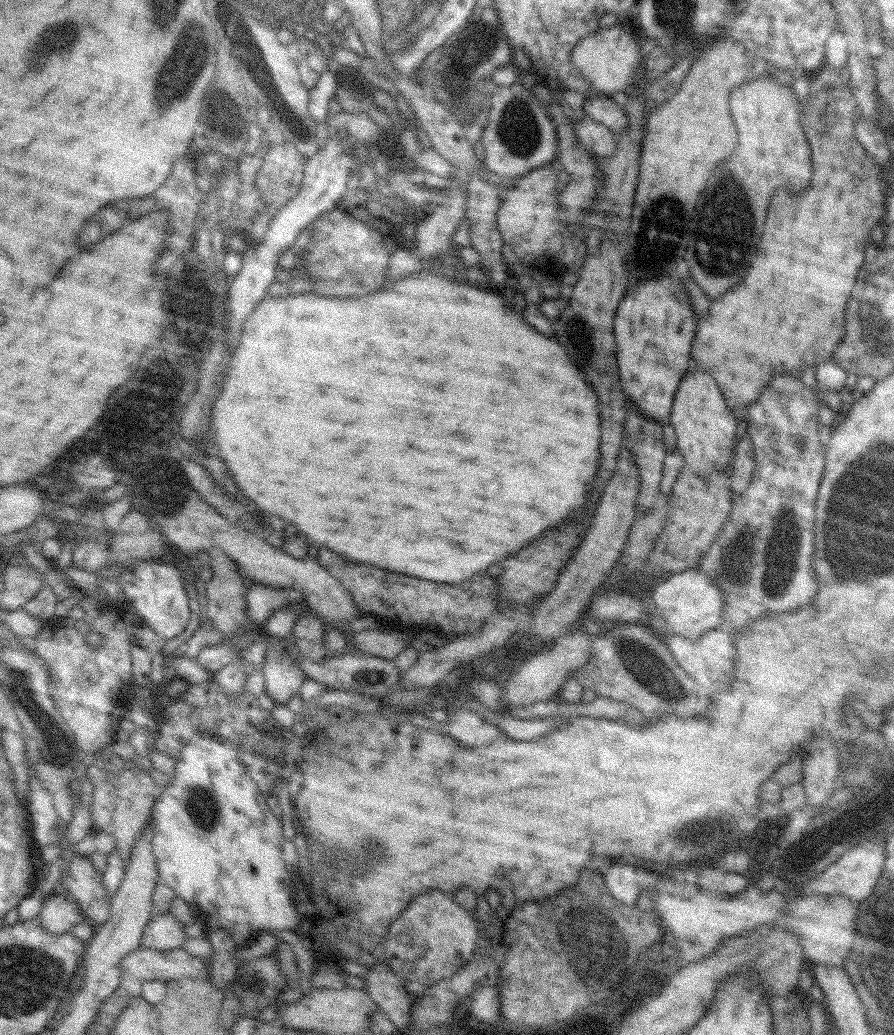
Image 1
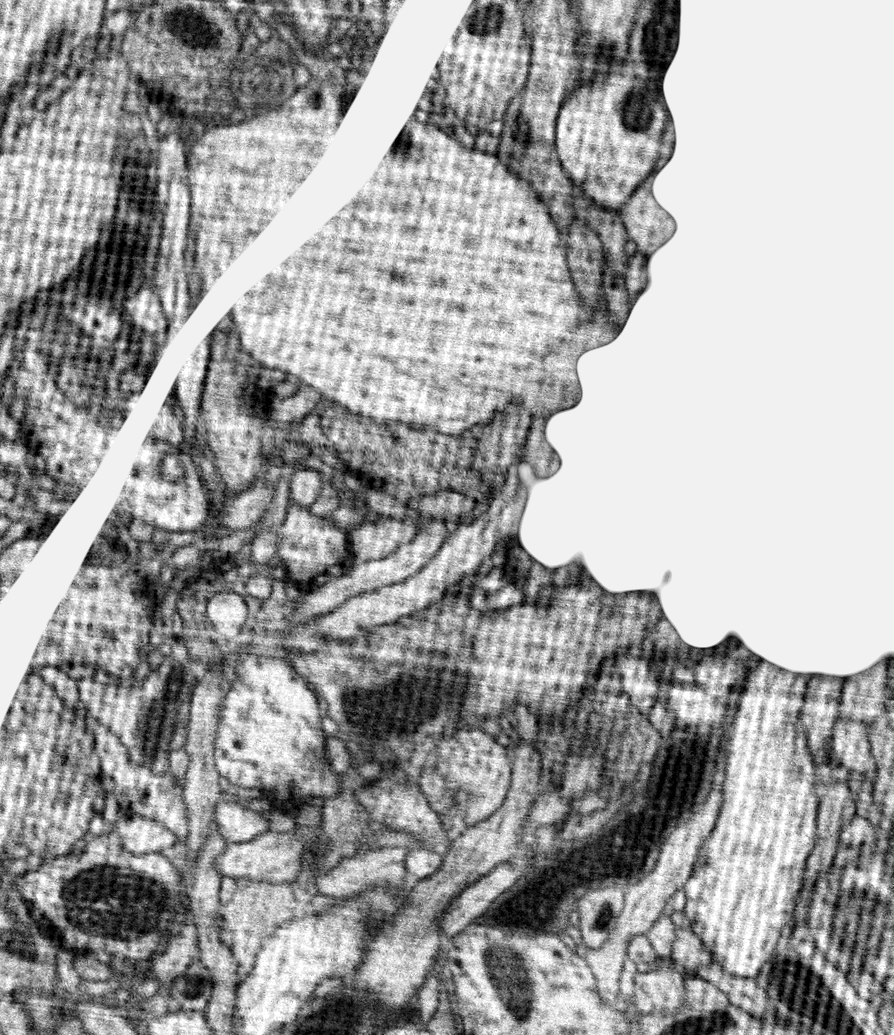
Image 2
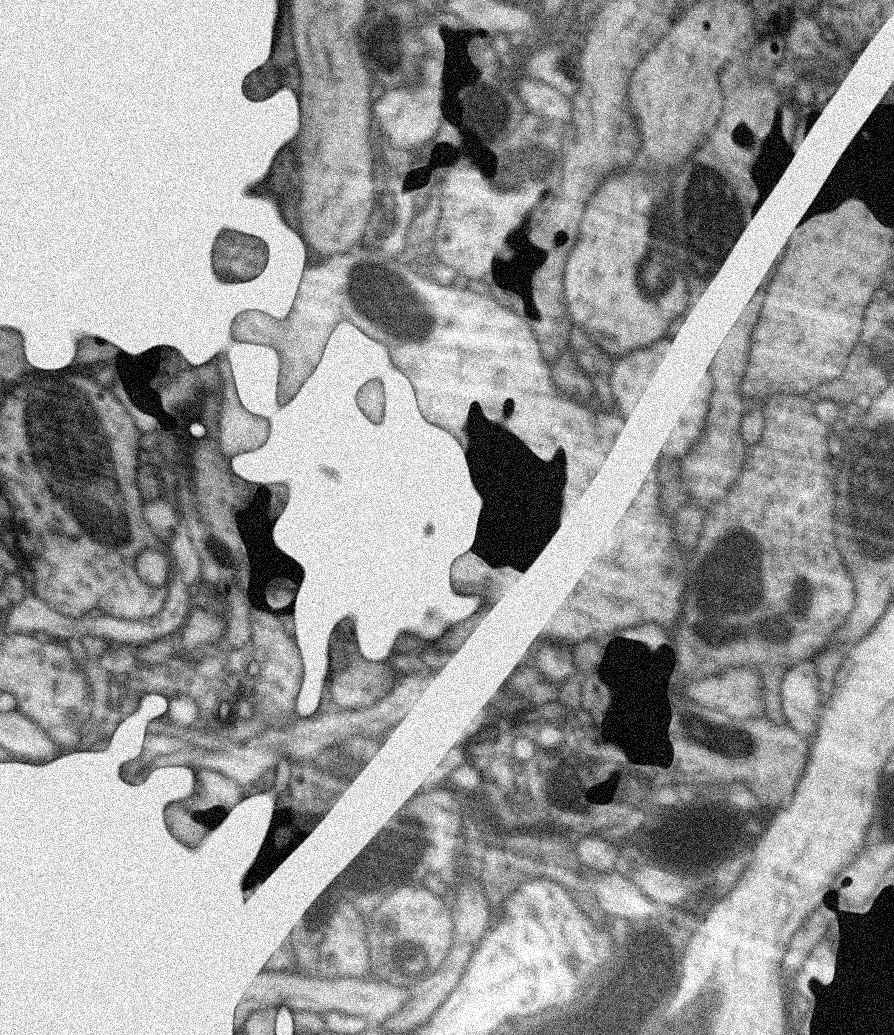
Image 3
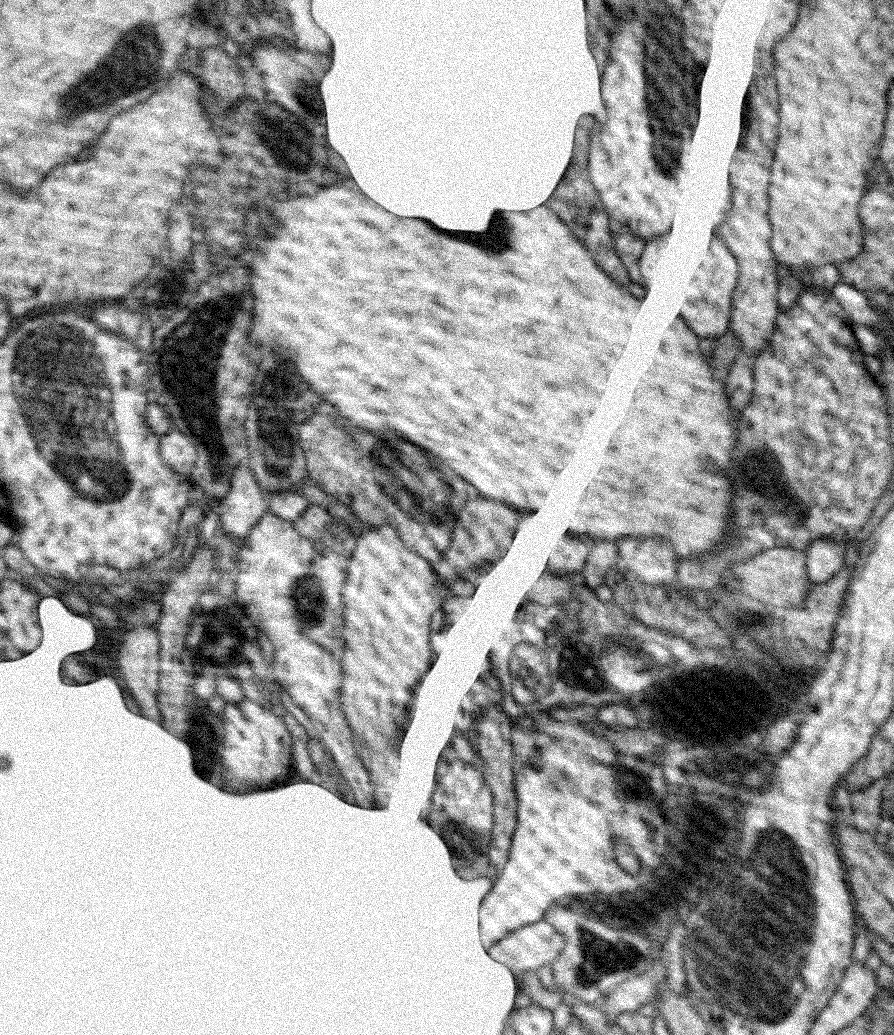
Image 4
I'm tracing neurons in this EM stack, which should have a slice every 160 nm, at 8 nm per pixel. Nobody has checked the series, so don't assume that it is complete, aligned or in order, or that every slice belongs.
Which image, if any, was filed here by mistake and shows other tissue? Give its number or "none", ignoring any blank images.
none

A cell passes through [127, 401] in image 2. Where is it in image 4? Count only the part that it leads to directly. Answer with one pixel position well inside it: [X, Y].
[175, 447]

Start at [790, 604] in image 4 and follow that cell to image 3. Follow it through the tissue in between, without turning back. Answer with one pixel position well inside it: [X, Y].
[737, 692]

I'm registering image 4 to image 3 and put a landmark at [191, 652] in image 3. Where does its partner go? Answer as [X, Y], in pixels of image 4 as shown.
[194, 584]

